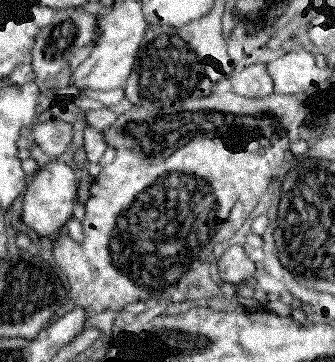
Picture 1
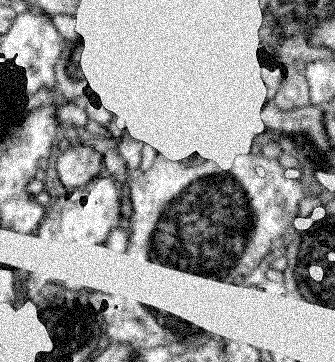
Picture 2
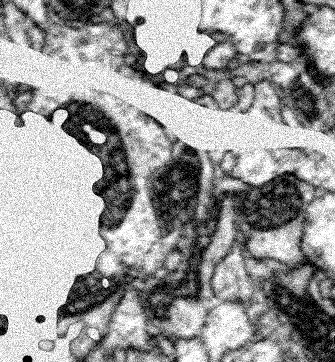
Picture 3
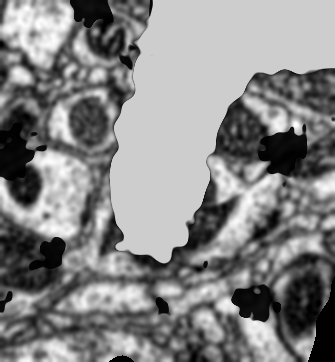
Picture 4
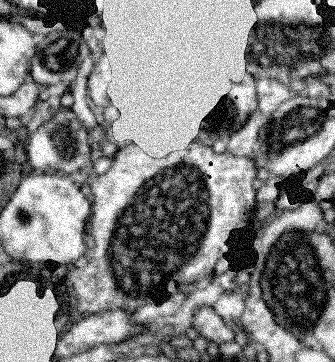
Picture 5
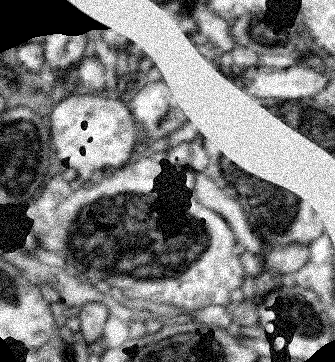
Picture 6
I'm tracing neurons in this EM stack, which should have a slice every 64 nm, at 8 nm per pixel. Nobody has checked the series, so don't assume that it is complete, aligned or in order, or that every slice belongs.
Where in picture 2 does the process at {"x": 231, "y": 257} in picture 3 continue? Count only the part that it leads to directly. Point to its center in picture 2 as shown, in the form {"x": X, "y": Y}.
{"x": 293, "y": 92}

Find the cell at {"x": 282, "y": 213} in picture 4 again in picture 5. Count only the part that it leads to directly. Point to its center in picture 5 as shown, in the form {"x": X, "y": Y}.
{"x": 270, "y": 192}

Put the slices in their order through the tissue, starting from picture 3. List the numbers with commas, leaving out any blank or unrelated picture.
3, 1, 2, 6, 5, 4

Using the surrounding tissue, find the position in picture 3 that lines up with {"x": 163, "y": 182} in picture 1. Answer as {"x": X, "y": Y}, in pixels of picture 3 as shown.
{"x": 130, "y": 182}

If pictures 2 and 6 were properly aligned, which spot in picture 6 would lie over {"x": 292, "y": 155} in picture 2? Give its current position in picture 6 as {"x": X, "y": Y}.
{"x": 250, "y": 281}

